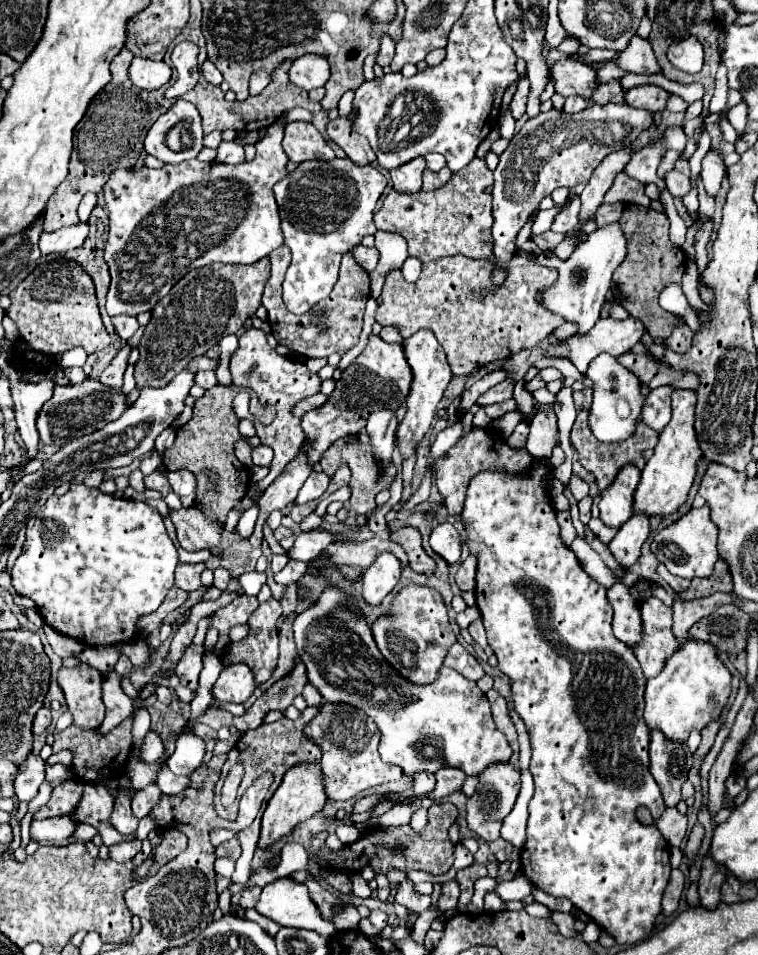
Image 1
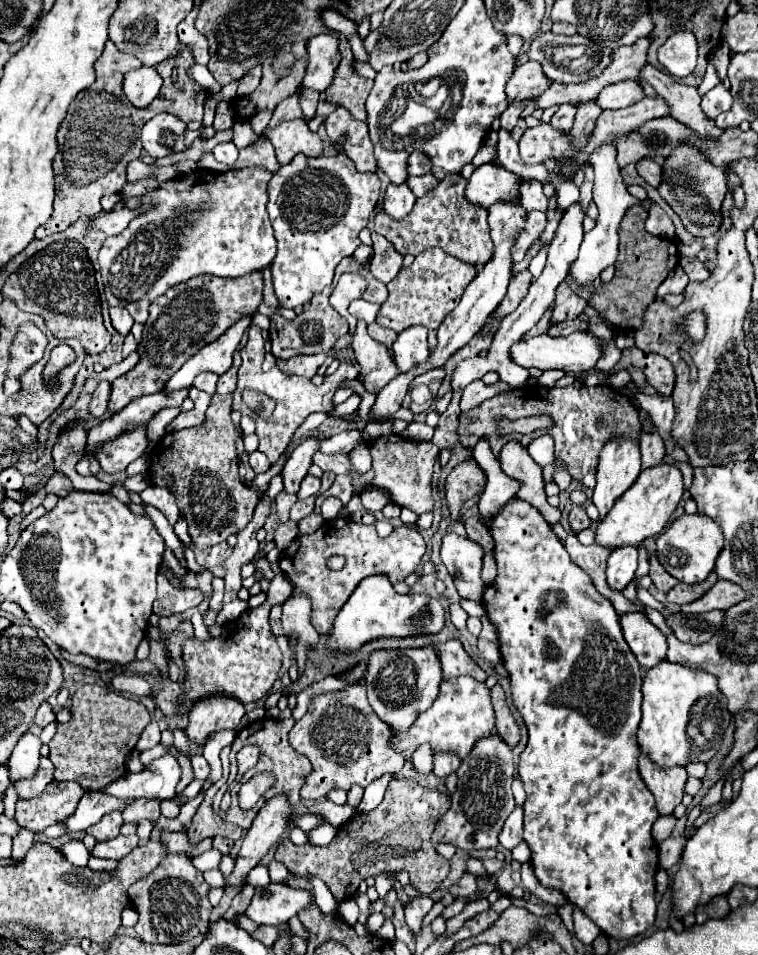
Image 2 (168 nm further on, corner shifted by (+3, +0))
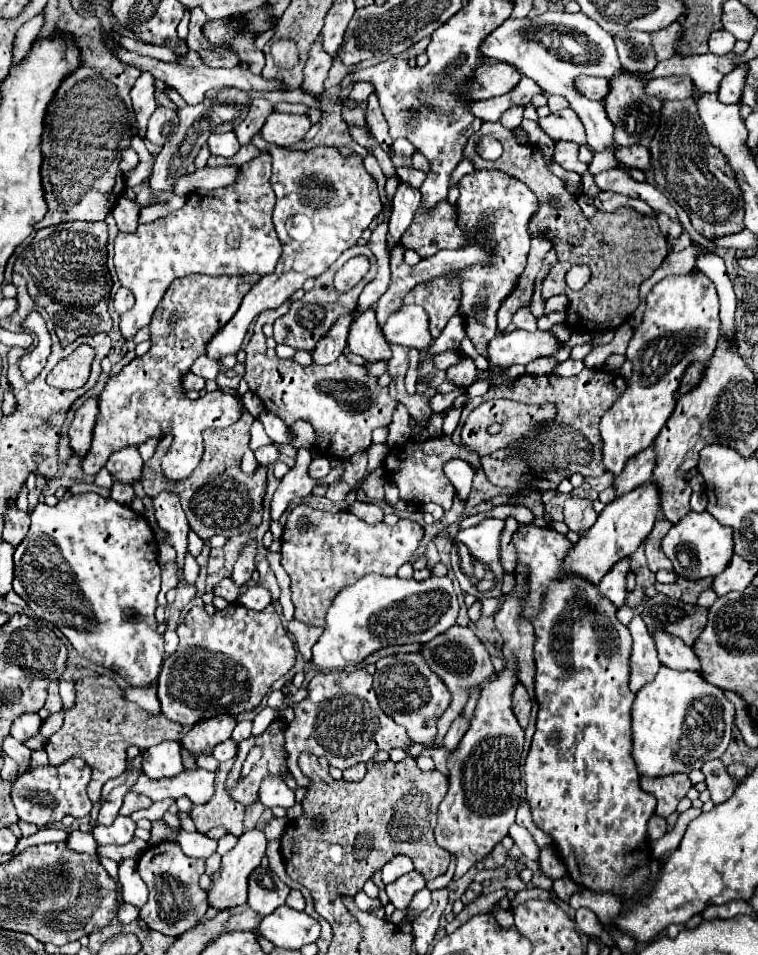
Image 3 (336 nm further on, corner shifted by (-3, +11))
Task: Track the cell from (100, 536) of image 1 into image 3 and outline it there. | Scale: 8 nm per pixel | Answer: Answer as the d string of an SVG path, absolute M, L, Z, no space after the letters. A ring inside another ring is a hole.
M83 493L83 495L71 495L65 501L59 501L55 507L49 507L45 503L39 503L35 507L35 511L31 513L31 529L27 533L27 537L23 539L23 543L15 549L15 579L13 579L13 591L23 597L27 601L27 605L31 607L31 611L37 617L43 617L45 621L53 623L67 639L69 643L75 647L75 651L97 663L103 665L107 669L111 669L113 673L121 675L123 679L127 679L129 685L133 687L149 687L161 671L161 663L165 657L165 649L163 649L163 635L159 635L157 631L157 619L155 619L155 609L157 609L157 593L159 593L159 565L157 565L157 543L155 543L155 535L149 527L149 523L145 521L145 517L137 515L133 509L115 503L113 499L103 499L97 493Z

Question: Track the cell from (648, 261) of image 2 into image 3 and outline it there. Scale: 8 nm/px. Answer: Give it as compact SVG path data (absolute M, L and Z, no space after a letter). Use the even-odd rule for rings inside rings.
M483 123L477 135L471 135L463 157L473 163L475 169L491 167L499 169L519 181L523 181L539 199L539 209L529 221L529 233L545 235L559 257L559 261L551 267L547 277L541 283L541 297L547 301L551 295L565 293L569 297L567 317L565 323L575 327L575 319L579 327L587 331L601 331L619 327L639 305L639 285L651 277L651 273L661 265L667 257L667 239L659 231L659 225L653 215L641 215L631 207L619 207L613 213L597 213L595 217L587 219L577 205L577 199L565 191L561 181L549 171L549 161L535 145L519 145L513 139L513 133L505 129L501 123ZM481 135L495 135L501 141L505 153L499 161L487 163L477 157L475 145ZM585 263L591 267L591 279L581 291L569 291L565 285L565 273L571 265Z

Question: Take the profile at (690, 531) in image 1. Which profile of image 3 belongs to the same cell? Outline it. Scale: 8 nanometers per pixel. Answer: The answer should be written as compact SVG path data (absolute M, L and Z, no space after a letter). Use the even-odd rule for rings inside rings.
M689 511L671 531L663 537L663 553L671 559L673 569L687 581L717 577L725 571L733 557L733 529L721 525L713 515Z

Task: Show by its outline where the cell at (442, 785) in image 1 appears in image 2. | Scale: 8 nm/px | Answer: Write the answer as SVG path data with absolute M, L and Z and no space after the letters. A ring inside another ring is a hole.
M439 754L439 756L433 756L433 774L437 778L447 778L449 774L457 772L461 760L459 756L451 756L451 754Z

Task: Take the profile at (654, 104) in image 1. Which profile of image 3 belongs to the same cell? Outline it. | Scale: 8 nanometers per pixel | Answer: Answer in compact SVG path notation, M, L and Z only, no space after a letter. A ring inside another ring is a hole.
M577 77L575 89L589 99L601 101L601 97L605 97L605 89L609 89L609 83L605 77Z

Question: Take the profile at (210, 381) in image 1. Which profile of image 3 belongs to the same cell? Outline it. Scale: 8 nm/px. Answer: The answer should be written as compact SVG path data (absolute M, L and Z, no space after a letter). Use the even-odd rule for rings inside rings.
M207 355L195 359L193 365L191 365L191 373L193 373L193 375L201 375L201 377L205 377L205 379L215 379L215 377L219 375L219 371L221 371L219 361L215 361L215 359L207 357Z

